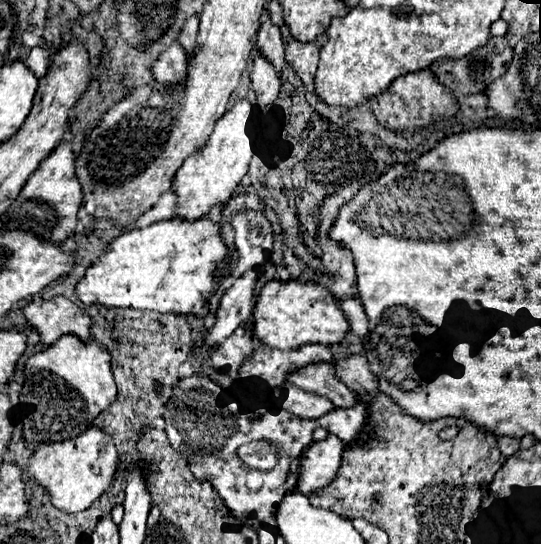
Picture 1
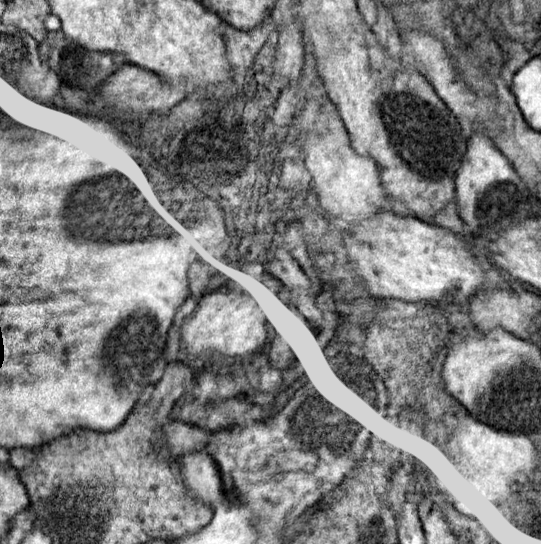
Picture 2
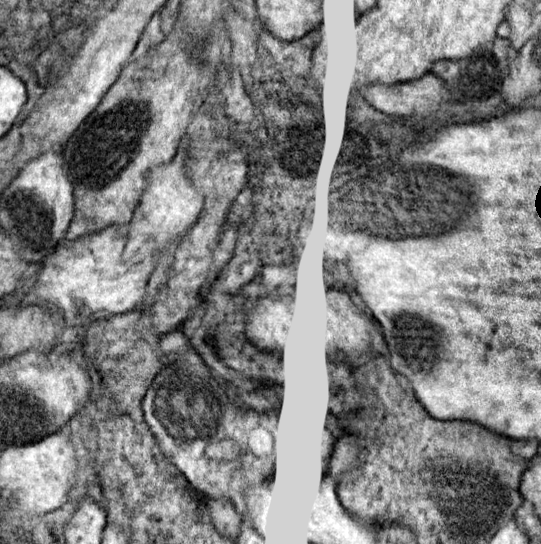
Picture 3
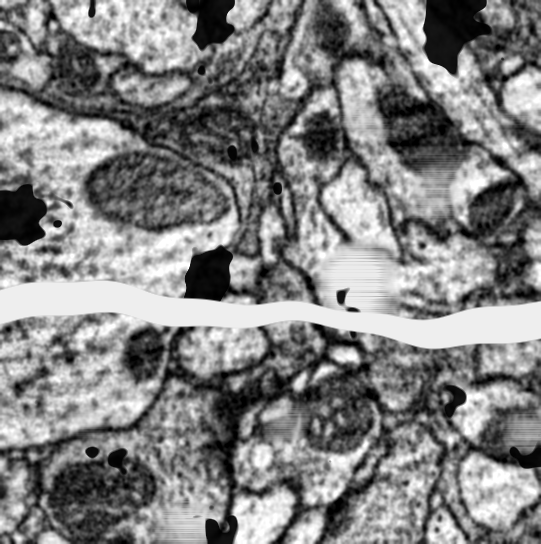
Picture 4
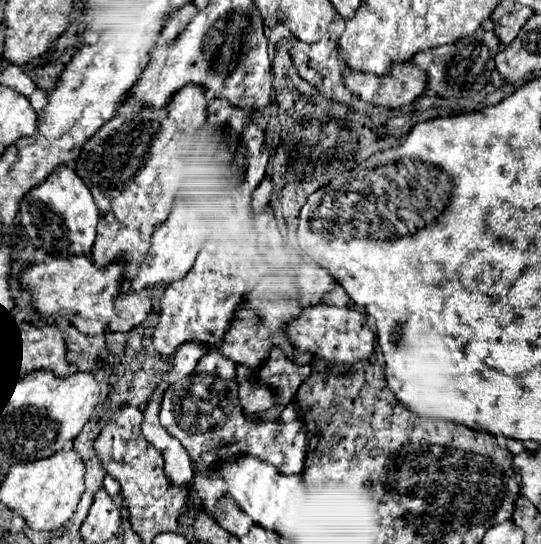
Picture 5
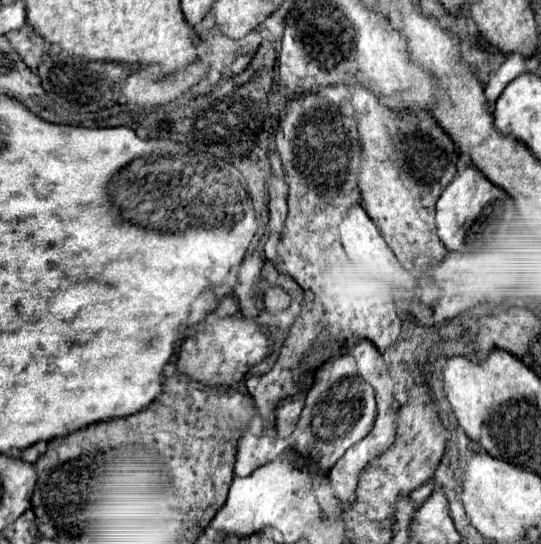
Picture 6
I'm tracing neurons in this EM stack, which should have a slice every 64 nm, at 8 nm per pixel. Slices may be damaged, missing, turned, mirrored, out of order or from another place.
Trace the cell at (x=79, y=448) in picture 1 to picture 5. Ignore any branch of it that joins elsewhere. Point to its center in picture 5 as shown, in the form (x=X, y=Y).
(x=47, y=494)

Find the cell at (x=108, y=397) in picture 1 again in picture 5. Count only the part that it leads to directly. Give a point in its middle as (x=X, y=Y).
(x=36, y=417)

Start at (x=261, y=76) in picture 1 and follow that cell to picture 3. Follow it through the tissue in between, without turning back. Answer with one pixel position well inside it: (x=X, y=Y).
(x=242, y=34)

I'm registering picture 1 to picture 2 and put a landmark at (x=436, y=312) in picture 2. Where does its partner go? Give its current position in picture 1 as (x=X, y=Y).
(x=115, y=326)

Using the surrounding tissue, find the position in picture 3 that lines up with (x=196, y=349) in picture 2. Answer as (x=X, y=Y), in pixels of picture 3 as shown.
(x=352, y=340)

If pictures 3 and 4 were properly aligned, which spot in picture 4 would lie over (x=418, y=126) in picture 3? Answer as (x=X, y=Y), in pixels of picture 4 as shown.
(x=132, y=118)

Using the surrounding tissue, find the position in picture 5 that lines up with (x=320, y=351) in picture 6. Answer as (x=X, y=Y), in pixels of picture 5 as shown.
(x=235, y=347)

